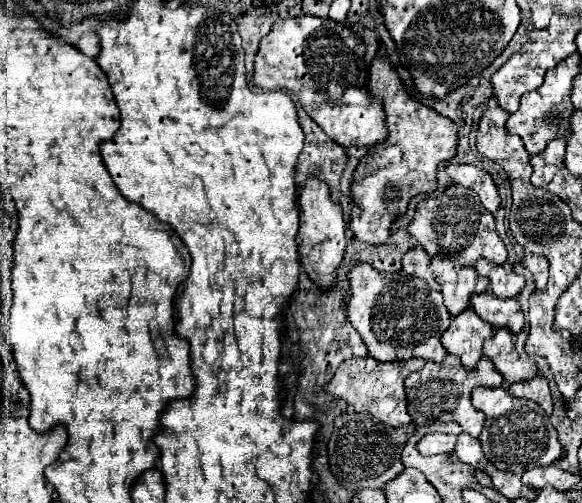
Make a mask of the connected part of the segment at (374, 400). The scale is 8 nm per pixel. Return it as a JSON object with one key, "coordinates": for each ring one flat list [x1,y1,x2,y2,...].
{"coordinates":[[370,356,364,358,350,358,344,360,334,378,326,384,326,392,346,400,348,406,352,406,356,412,366,412,386,426,406,426,412,422,408,410,406,410,406,394,404,394,404,380,408,374,420,370,426,364,422,358,410,358,410,360,394,360,394,362,378,362]]}

